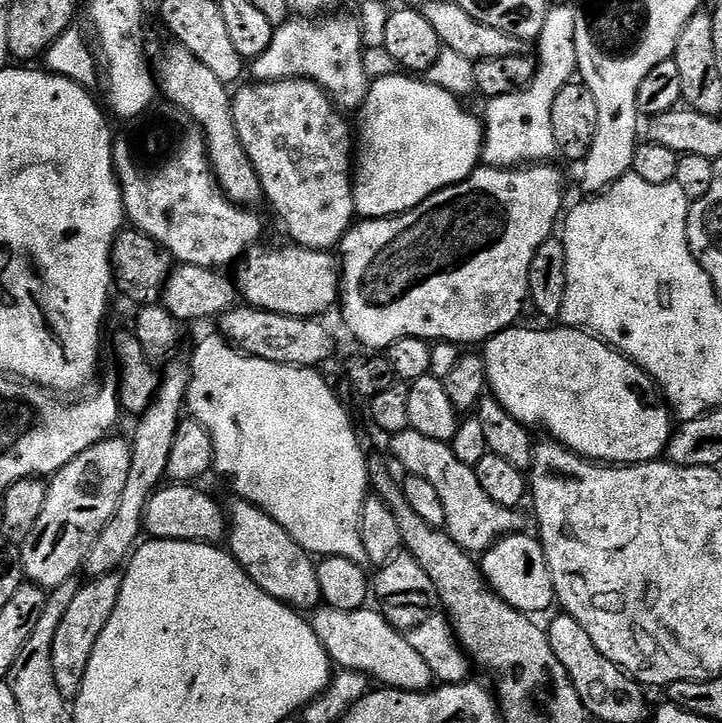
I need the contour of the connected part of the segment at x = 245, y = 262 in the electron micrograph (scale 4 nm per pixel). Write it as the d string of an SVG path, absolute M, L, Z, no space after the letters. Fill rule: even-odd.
M264 246L249 248L242 259L235 265L234 283L237 293L244 296L249 305L261 308L274 314L286 314L287 316L307 316L309 318L323 317L323 312L328 312L332 307L337 307L340 298L340 278L342 264L337 253L332 250L314 250L313 248L301 248L299 246L287 246L288 248L272 248L267 252Z

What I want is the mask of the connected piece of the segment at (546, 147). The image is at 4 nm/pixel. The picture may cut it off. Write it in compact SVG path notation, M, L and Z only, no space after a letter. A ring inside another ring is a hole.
M568 4L549 7L542 34L535 41L538 57L536 73L528 88L514 94L493 96L487 101L488 109L482 112L484 126L484 150L482 160L490 168L514 168L548 162L557 155L554 142L554 126L550 114L554 111L554 98L558 90L573 83L577 75L574 30L578 12Z

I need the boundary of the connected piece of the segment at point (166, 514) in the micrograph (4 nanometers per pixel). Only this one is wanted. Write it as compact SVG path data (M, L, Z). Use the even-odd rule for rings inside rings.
M169 483L157 488L144 515L144 527L149 537L158 540L181 540L195 544L219 545L228 535L230 521L225 505L192 484Z

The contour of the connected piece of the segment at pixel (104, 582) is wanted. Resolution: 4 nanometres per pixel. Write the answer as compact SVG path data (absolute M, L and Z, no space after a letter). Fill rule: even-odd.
M111 572L81 583L78 594L74 594L74 599L58 626L58 634L54 634L54 682L58 682L62 698L70 702L75 701L82 690L86 666L90 666L90 654L94 654L94 646L98 646L102 630L106 630L106 622L110 622L114 606L118 606L118 594L122 594L123 581L124 577L120 572Z

